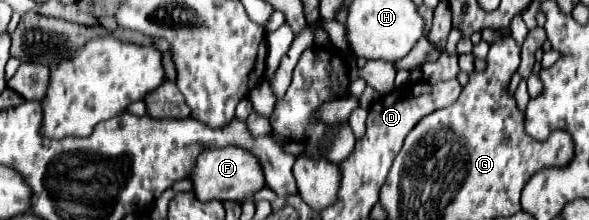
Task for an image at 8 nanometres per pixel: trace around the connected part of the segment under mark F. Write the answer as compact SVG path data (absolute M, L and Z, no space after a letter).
M209 148L207 152L199 154L199 160L195 160L195 168L191 170L189 180L193 182L193 194L197 200L241 200L251 198L255 192L259 192L265 186L265 178L261 172L259 160L241 148Z

